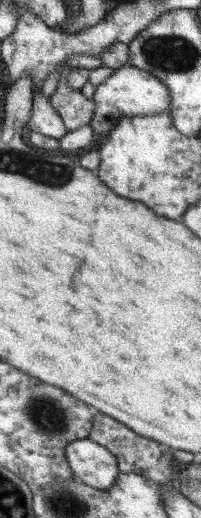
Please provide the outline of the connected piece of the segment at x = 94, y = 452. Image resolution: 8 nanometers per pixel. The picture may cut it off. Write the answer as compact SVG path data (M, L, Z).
M89 437L67 444L65 457L77 480L99 490L111 488L120 473L115 455Z

